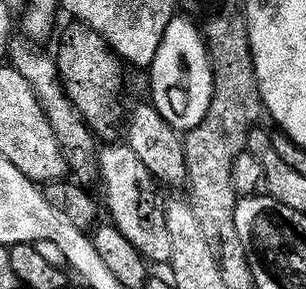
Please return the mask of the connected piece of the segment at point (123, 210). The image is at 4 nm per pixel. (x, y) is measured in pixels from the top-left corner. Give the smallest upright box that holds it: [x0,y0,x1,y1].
[94,143,172,265]

